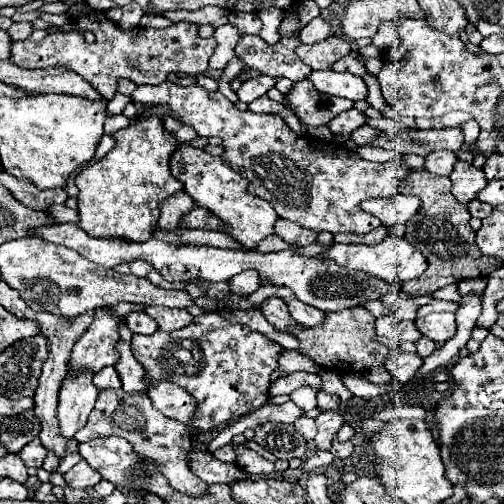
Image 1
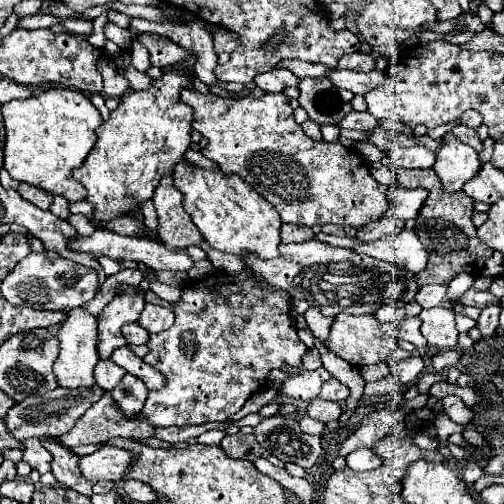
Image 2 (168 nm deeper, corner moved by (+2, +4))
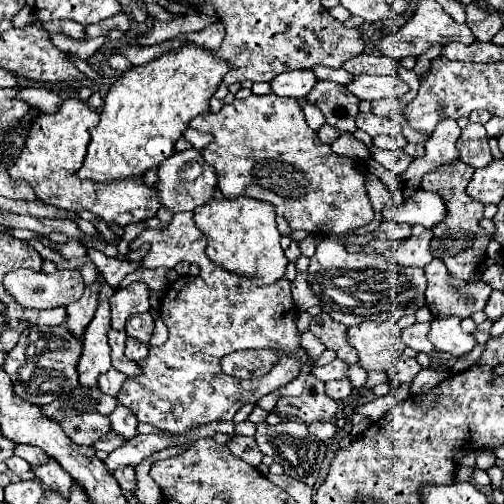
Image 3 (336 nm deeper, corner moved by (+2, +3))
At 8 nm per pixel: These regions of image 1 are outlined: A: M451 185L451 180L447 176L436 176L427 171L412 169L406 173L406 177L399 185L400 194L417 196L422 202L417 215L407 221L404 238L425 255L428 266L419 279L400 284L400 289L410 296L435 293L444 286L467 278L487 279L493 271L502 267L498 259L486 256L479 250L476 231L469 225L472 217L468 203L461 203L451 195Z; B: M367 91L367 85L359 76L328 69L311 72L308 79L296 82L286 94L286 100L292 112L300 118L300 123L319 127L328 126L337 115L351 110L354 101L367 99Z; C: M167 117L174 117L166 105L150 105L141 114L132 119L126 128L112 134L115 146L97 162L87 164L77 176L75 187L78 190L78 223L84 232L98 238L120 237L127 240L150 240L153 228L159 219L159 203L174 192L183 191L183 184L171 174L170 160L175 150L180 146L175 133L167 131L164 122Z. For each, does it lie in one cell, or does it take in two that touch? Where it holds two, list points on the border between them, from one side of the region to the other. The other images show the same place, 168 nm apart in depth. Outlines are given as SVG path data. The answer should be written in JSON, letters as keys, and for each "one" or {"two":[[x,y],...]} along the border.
{"A":"one","B":{"two":[[308,78],[319,91],[346,97],[353,101]]},"C":"one"}

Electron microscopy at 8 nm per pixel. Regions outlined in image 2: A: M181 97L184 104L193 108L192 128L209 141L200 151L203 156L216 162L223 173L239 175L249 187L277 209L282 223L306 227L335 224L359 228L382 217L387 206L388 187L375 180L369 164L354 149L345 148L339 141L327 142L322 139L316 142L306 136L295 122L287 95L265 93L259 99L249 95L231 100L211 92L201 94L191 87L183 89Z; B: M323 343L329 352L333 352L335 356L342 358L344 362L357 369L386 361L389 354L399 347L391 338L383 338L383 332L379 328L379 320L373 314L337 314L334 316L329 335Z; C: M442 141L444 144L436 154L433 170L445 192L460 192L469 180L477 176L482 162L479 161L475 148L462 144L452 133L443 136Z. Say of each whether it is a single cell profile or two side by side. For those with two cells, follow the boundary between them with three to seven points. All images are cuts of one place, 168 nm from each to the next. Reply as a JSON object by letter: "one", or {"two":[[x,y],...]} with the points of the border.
{"A":"one","B":"one","C":"one"}

